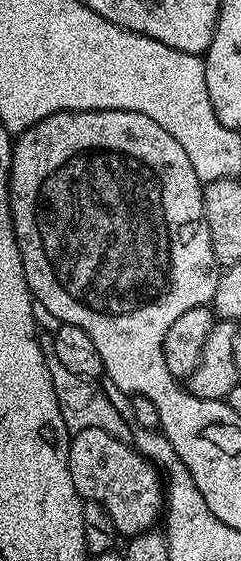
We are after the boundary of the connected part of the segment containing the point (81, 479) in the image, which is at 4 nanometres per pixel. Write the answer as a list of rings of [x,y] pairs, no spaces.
[[[81,430],[74,433],[69,446],[69,474],[73,478],[73,486],[82,500],[92,500],[105,510],[109,510],[109,518],[113,518],[113,526],[124,537],[139,536],[150,532],[160,523],[165,512],[165,484],[161,472],[150,459],[147,460],[139,452],[134,452],[131,444],[113,438],[113,434],[105,434],[105,430]]]

